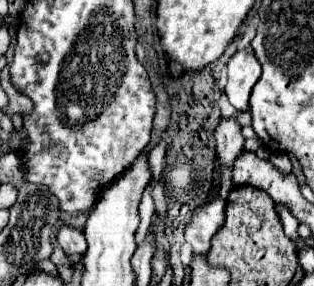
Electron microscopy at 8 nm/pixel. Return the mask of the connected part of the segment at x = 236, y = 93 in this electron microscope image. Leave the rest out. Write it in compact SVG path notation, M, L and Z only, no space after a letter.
M245 47L243 51L237 51L229 63L227 63L227 85L225 95L229 97L229 103L239 111L249 111L249 95L255 83L261 77L261 65L253 53L251 47Z

